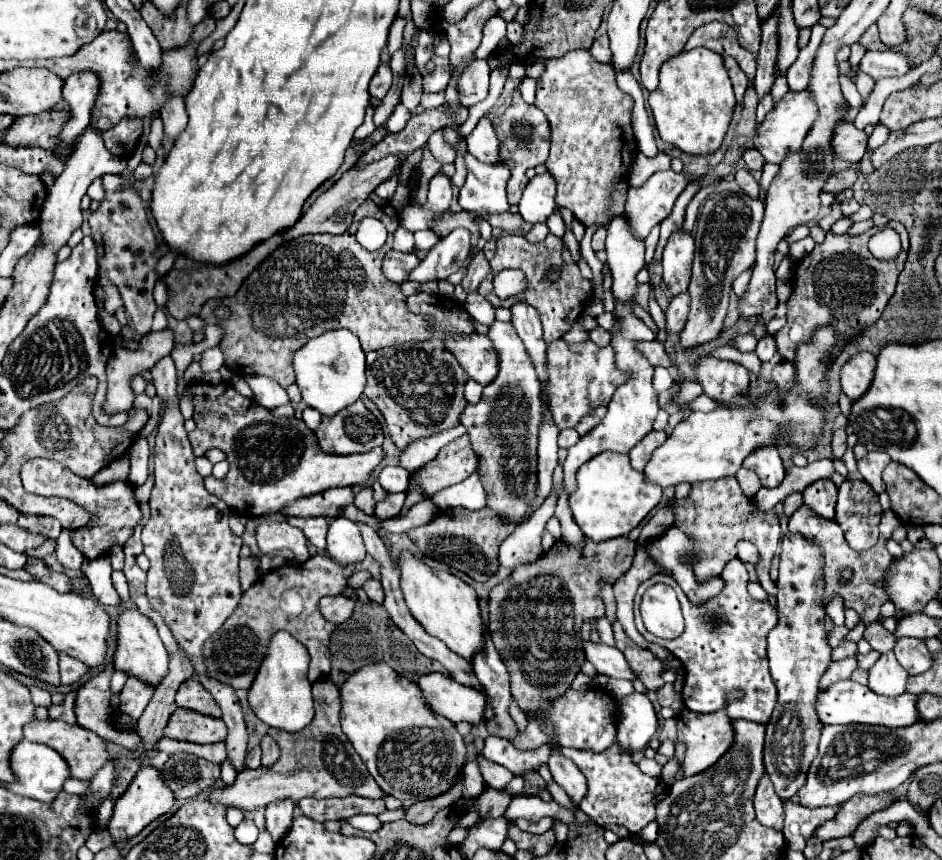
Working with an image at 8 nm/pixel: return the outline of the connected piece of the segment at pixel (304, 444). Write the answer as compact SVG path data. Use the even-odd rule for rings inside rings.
M203 381L191 383L183 395L193 397L194 414L197 429L189 433L189 441L195 455L203 455L205 449L219 447L225 451L227 461L231 465L229 473L221 479L215 479L212 475L204 478L204 485L209 493L223 499L233 511L237 509L239 515L245 517L261 517L267 513L277 513L285 505L301 499L317 495L331 487L343 487L343 485L361 485L367 481L369 473L379 465L383 457L383 449L371 449L367 453L359 455L329 455L323 453L315 433L295 417L273 417L265 407L257 405L253 399L243 397L241 393L231 387L231 383L219 383L219 385L207 385Z

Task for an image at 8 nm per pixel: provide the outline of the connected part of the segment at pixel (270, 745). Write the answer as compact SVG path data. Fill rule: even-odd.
M265 735L261 739L261 749L263 749L263 761L261 761L263 767L269 767L269 765L273 765L273 761L279 759L279 747L269 735Z

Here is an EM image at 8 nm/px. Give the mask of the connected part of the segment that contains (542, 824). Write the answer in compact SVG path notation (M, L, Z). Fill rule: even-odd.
M543 817L543 819L539 819L537 823L531 823L531 821L527 821L527 819L515 819L515 823L517 823L523 831L529 831L529 833L545 833L545 831L551 829L553 819L551 819L551 817Z

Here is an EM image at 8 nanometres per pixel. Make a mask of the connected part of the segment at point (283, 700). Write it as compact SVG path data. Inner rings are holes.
M279 631L277 637L271 639L267 655L269 657L265 657L265 661L261 663L259 673L249 689L249 705L253 707L255 715L269 727L285 731L301 731L311 723L315 715L307 679L309 653L295 637L291 637L285 631Z

